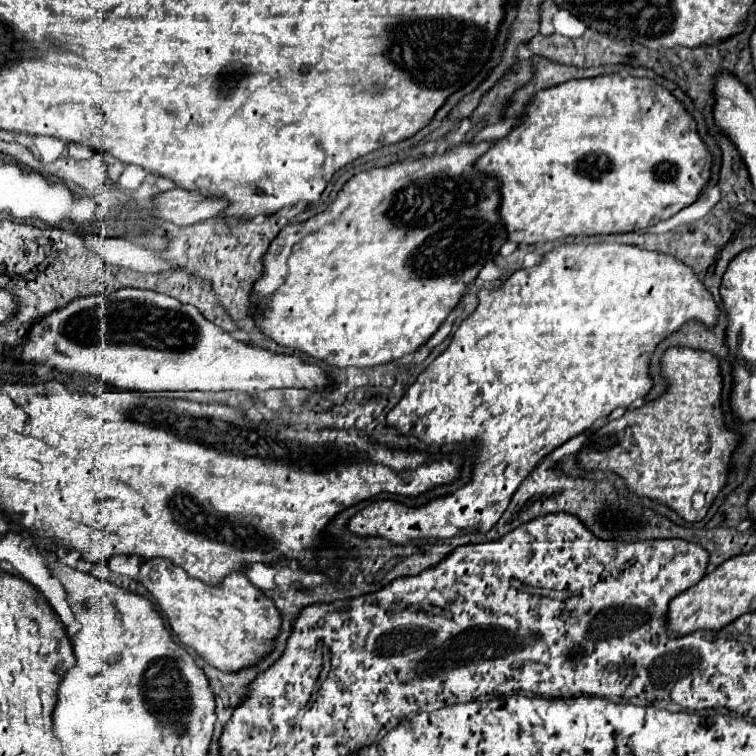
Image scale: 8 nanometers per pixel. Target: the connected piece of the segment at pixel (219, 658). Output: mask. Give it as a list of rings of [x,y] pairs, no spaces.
[[[142,560],[138,572],[142,584],[156,600],[168,618],[170,628],[186,646],[192,646],[198,656],[220,670],[240,670],[254,664],[270,650],[270,640],[278,636],[280,612],[274,602],[258,590],[242,572],[232,572],[218,586],[190,578],[170,560]]]

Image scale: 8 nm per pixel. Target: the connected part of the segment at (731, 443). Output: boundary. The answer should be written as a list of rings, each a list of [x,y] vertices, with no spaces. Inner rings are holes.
[[[668,348],[662,356],[662,376],[668,380],[668,388],[662,396],[652,402],[646,402],[640,408],[628,408],[624,416],[606,422],[602,428],[590,434],[590,440],[582,450],[576,454],[576,464],[586,472],[614,472],[624,482],[628,492],[656,500],[660,504],[670,506],[678,516],[688,522],[698,522],[706,516],[708,508],[712,506],[716,494],[726,484],[728,478],[728,462],[730,454],[736,448],[740,436],[736,432],[726,430],[722,408],[720,408],[720,390],[722,378],[718,374],[718,360],[704,350],[694,348]],[[702,492],[706,504],[702,510],[694,510],[692,496]]]

